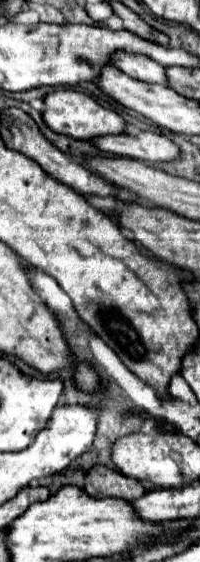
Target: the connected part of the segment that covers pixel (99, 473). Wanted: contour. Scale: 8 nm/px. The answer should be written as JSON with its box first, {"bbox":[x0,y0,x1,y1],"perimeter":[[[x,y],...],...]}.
{"bbox":[84,465,146,501],"perimeter":[[[94,465],[86,471],[84,491],[92,497],[120,497],[126,501],[138,499],[146,493],[142,483],[136,479],[126,479],[126,475],[110,471],[104,465]]]}

